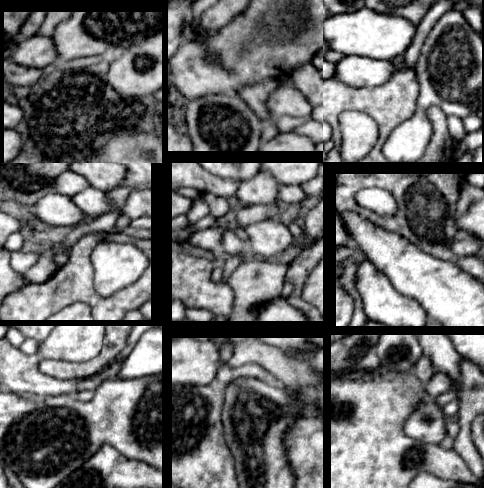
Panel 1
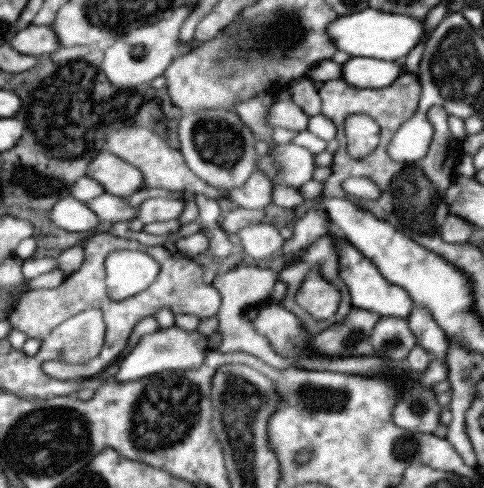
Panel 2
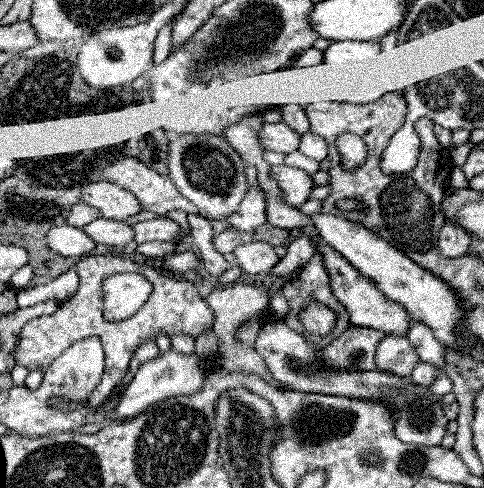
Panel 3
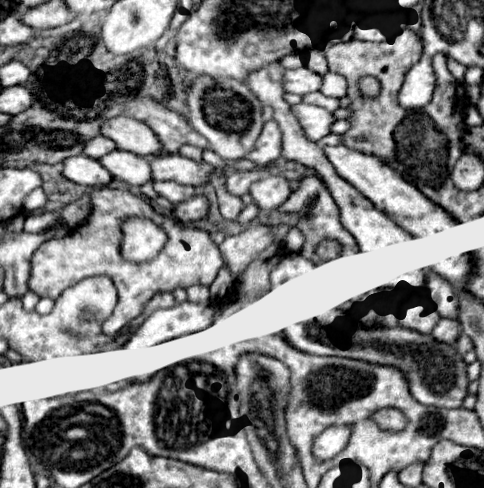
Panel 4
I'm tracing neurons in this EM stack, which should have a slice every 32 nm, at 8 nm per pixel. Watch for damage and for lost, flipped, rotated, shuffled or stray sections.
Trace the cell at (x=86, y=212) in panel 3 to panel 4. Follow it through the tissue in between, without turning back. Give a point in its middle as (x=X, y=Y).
(x=95, y=149)

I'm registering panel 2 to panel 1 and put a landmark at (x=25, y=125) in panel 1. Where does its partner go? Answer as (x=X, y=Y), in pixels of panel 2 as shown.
(x=21, y=113)

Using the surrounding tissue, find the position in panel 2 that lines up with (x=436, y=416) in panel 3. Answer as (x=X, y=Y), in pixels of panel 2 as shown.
(x=431, y=402)

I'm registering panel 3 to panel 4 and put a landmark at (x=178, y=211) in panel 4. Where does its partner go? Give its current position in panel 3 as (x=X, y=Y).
(x=161, y=265)

